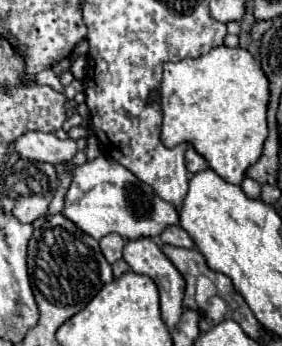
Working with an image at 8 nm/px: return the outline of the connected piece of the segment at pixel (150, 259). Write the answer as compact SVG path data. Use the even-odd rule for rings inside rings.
M147 237L127 241L123 249L123 259L135 273L145 273L155 281L155 285L159 287L163 321L169 329L173 329L183 313L185 279L181 277L181 273Z

